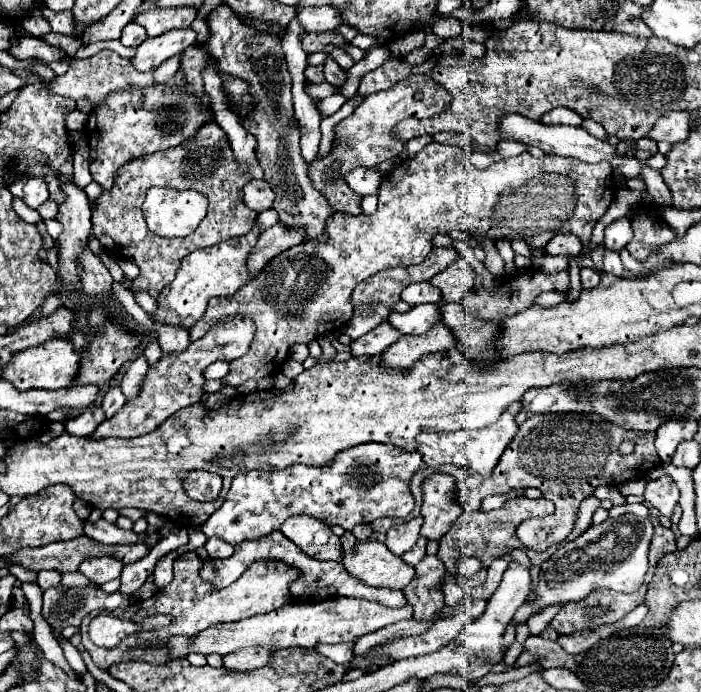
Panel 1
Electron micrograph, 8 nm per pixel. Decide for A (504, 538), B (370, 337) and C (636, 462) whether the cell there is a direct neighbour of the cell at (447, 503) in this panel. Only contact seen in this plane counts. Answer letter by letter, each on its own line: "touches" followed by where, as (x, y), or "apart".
A: touches (451, 526)
B: apart
C: touches (455, 490)

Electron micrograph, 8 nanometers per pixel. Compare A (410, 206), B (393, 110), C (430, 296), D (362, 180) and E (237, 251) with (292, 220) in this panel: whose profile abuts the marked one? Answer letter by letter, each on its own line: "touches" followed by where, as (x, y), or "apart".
A: touches (324, 230)
B: touches (317, 190)
C: apart
D: apart
E: apart

